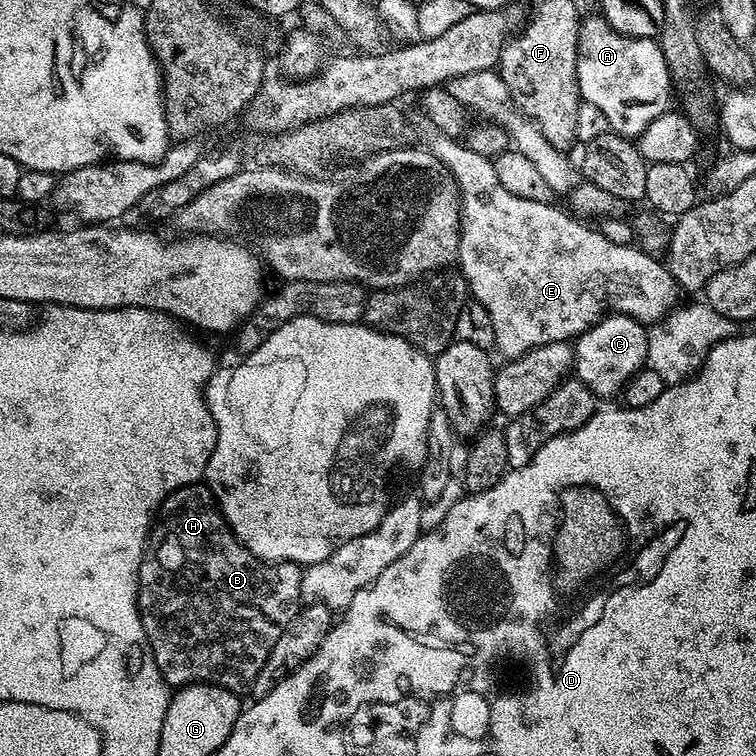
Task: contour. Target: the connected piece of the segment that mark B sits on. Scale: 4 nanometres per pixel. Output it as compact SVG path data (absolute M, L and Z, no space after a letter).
M243 543L238 545L236 552L232 552L232 544L228 544L228 556L220 556L220 552L216 552L216 556L208 556L208 564L188 564L188 560L192 560L192 556L188 556L188 552L160 552L160 556L156 556L156 564L147 564L145 560L140 564L140 586L138 589L140 617L144 623L144 633L148 636L152 653L158 662L158 670L163 674L164 681L169 686L219 684L222 688L233 690L251 689L270 654L270 650L274 646L274 642L278 642L280 635L288 629L288 623L296 617L296 613L302 607L305 569L301 565L291 562L268 562L263 564L248 551Z

